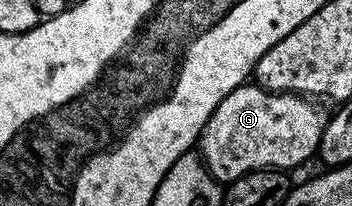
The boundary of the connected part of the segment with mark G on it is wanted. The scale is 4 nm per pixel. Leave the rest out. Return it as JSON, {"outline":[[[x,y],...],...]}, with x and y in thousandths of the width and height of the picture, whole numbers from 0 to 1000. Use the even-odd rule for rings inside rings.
{"outline":[[[724,398],[688,403],[597,553],[597,592],[568,636],[563,752],[636,903],[713,835],[841,816],[906,743],[915,631],[932,607],[932,563],[886,505],[838,447],[759,447]]]}

